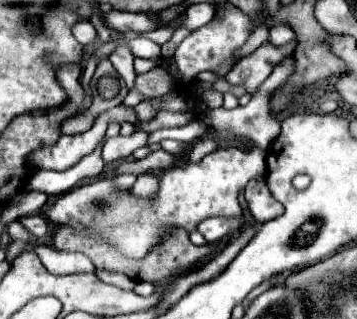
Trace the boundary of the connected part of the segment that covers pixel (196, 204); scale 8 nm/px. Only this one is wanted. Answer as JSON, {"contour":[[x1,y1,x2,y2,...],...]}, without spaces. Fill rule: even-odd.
{"contour":[[233,147,217,149,205,155,199,163,183,159,181,165,175,165,163,173,159,181,159,193,153,201,133,199,127,191,117,191,111,179,97,179,61,195,47,213,23,215,21,225,33,237,45,235,47,221,55,221,59,225,69,223,77,229,101,227,103,237,109,243,113,243,125,255,139,259,153,245,157,245,157,241,169,227,183,227,187,231,193,231,195,225,207,217,241,217,243,211,239,203,239,191,247,185,251,177,265,173,265,157,267,151,259,147,251,151]]}

